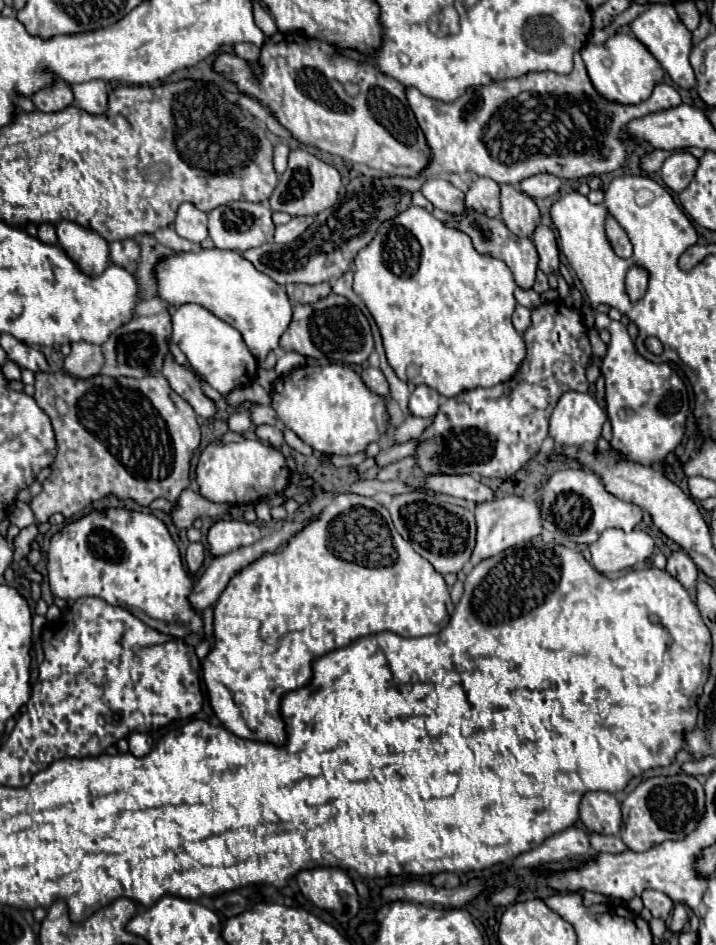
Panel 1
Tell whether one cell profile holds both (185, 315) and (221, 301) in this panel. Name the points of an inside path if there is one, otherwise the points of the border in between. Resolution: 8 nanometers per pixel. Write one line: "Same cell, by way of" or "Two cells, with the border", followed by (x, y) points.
Two cells, with the border (175, 309), (184, 304), (199, 304), (206, 308), (206, 310), (210, 310), (220, 320), (224, 320), (224, 322), (236, 328), (242, 335)

